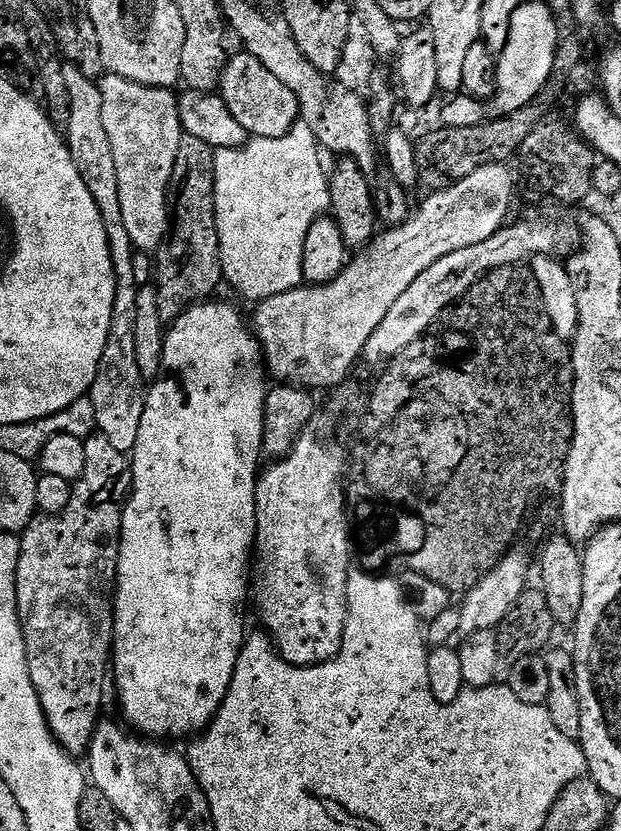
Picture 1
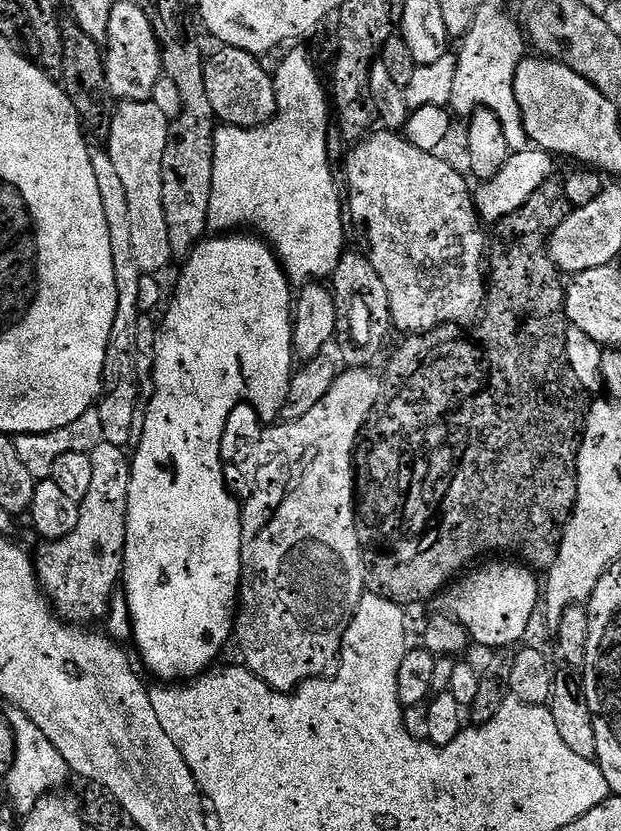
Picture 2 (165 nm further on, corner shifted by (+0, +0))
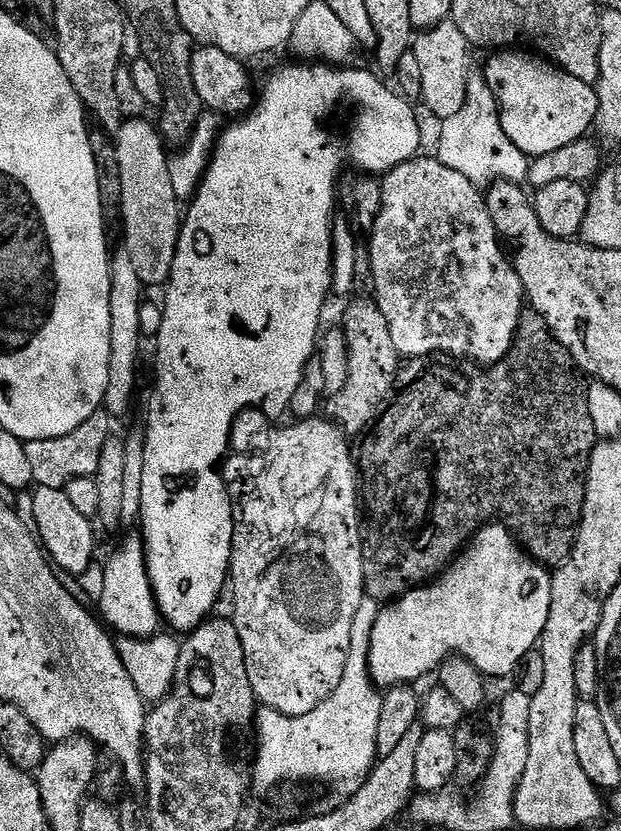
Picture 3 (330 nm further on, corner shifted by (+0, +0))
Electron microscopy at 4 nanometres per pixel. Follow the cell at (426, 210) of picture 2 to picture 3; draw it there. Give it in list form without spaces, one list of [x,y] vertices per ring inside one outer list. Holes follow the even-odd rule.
[[[417,155],[411,160],[402,162],[398,167],[390,169],[383,177],[380,189],[382,190],[382,214],[378,214],[378,222],[370,234],[372,245],[368,252],[372,255],[372,280],[376,283],[376,293],[374,299],[377,306],[386,314],[386,322],[390,326],[390,338],[394,338],[394,346],[399,350],[401,357],[411,358],[414,356],[434,356],[437,354],[447,354],[459,356],[465,360],[473,361],[481,366],[491,366],[496,364],[512,349],[512,344],[516,340],[516,331],[520,325],[520,316],[526,310],[526,297],[524,287],[518,278],[513,261],[504,257],[504,252],[500,249],[501,239],[497,234],[494,221],[490,218],[490,210],[485,193],[477,187],[474,182],[466,178],[463,174],[458,174],[438,160]]]

